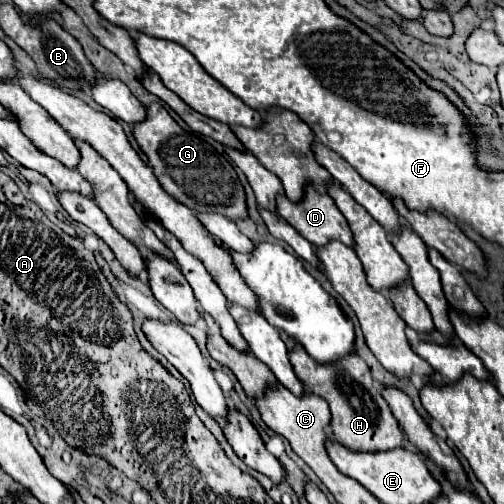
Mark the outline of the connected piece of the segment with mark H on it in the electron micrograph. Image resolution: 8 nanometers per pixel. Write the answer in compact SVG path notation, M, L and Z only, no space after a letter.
M297 346L291 352L291 364L303 386L329 404L333 440L353 452L381 452L403 448L403 432L399 430L399 424L393 418L381 390L373 384L369 366L357 354L351 354L339 364L317 364L301 346Z

